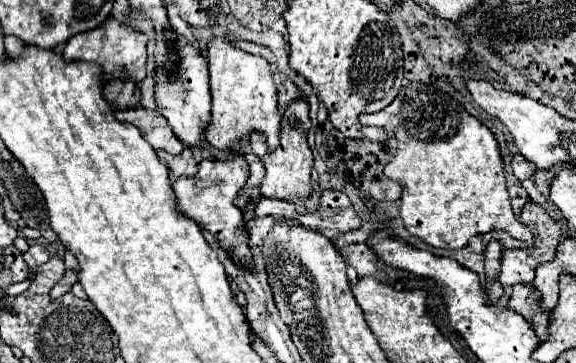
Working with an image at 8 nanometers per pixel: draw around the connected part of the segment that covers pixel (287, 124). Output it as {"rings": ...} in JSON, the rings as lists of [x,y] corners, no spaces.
{"rings":[[[296,100],[292,102],[284,116],[282,116],[282,128],[280,128],[280,144],[274,152],[268,152],[264,146],[264,138],[260,134],[254,134],[250,138],[250,148],[252,152],[262,160],[266,168],[264,182],[260,186],[262,196],[266,198],[276,198],[276,200],[292,200],[294,196],[300,200],[306,200],[312,192],[310,188],[310,168],[312,168],[312,152],[306,142],[306,134],[310,130],[310,118],[308,118],[308,102],[306,100]]]}

